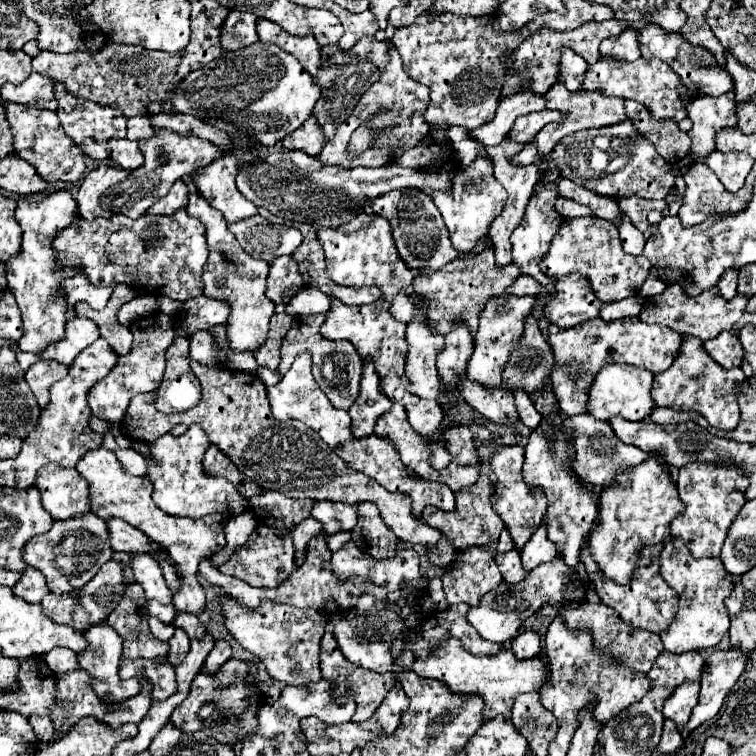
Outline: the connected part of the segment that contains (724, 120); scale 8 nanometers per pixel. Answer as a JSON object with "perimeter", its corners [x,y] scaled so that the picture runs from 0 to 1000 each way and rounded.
{"perimeter":[[[970,119],[956,127],[925,127],[909,138],[909,153],[917,159],[917,172],[911,175],[917,196],[911,206],[935,206],[946,198],[946,177],[956,169],[975,169]]]}

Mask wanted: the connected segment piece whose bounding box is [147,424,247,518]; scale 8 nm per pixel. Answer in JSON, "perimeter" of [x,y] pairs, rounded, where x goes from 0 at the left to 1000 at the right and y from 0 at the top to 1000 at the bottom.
{"perimeter":[[[253,561],[237,579],[218,574],[213,582],[208,582],[208,587],[197,587],[197,593],[202,598],[202,608],[194,608],[197,635],[205,643],[202,661],[218,680],[266,685],[282,677],[298,677],[306,683],[327,675],[327,661],[313,651],[313,646],[308,646],[308,640],[303,640],[303,635],[287,635],[266,624],[269,601],[276,593],[274,574],[266,569],[266,563]]]}

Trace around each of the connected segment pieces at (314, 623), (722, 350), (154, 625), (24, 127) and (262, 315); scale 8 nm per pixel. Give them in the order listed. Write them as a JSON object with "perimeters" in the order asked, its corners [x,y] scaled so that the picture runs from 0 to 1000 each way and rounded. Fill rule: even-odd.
{"perimeters":[[[[284,783],[292,799],[292,812],[300,836],[332,865],[337,865],[353,884],[356,894],[374,905],[406,905],[425,897],[422,886],[422,849],[433,831],[427,810],[417,804],[388,804],[382,799],[366,799],[345,794],[340,804],[324,804],[300,783]]],[[[954,439],[948,447],[933,452],[930,458],[938,466],[938,471],[956,487],[980,484],[980,479],[983,479],[983,468],[985,468],[983,458],[980,458],[978,447],[970,444],[967,439]]],[[[200,815],[200,817],[197,817],[197,831],[200,831],[202,841],[205,841],[208,847],[216,847],[216,849],[221,849],[221,847],[229,841],[229,836],[231,836],[231,831],[229,831],[229,828],[216,825],[216,823],[213,823],[210,817],[205,817],[205,815]]],[[[7,138],[9,146],[9,159],[17,169],[17,193],[22,204],[38,214],[49,230],[65,241],[65,243],[102,243],[110,238],[115,220],[112,220],[112,206],[107,196],[86,177],[78,156],[67,146],[49,146],[41,140],[28,140],[28,138]]],[[[250,254],[250,272],[247,283],[258,286],[271,299],[274,325],[276,325],[276,344],[269,357],[269,389],[274,394],[298,397],[306,405],[306,415],[300,423],[300,452],[303,460],[311,466],[337,466],[353,450],[356,423],[364,415],[361,399],[351,392],[351,368],[356,349],[351,344],[332,341],[316,323],[313,315],[303,307],[298,288],[279,275],[261,254]]]]}

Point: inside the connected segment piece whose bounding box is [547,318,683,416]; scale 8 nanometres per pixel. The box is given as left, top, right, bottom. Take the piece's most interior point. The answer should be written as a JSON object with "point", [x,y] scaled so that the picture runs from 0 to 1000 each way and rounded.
{"point":[767,466]}

